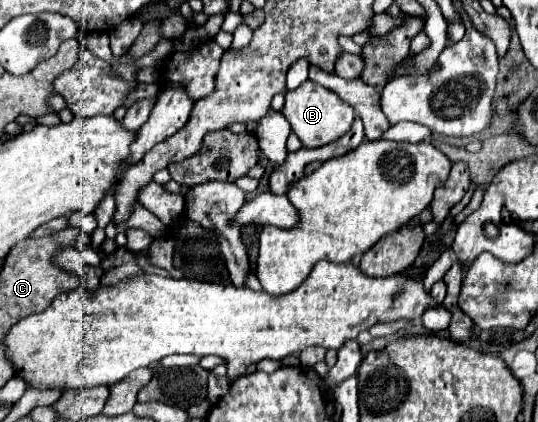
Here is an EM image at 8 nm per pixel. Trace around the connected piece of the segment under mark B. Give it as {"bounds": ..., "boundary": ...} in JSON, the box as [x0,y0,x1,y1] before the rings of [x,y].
{"bounds":[281,80,355,148],"boundary":[[[311,80],[303,82],[297,90],[291,90],[285,94],[285,106],[281,112],[291,124],[293,132],[303,142],[303,146],[307,148],[319,148],[319,146],[331,144],[333,140],[339,140],[339,136],[351,130],[355,122],[355,110],[347,102],[343,102],[333,90],[319,86]]]}

